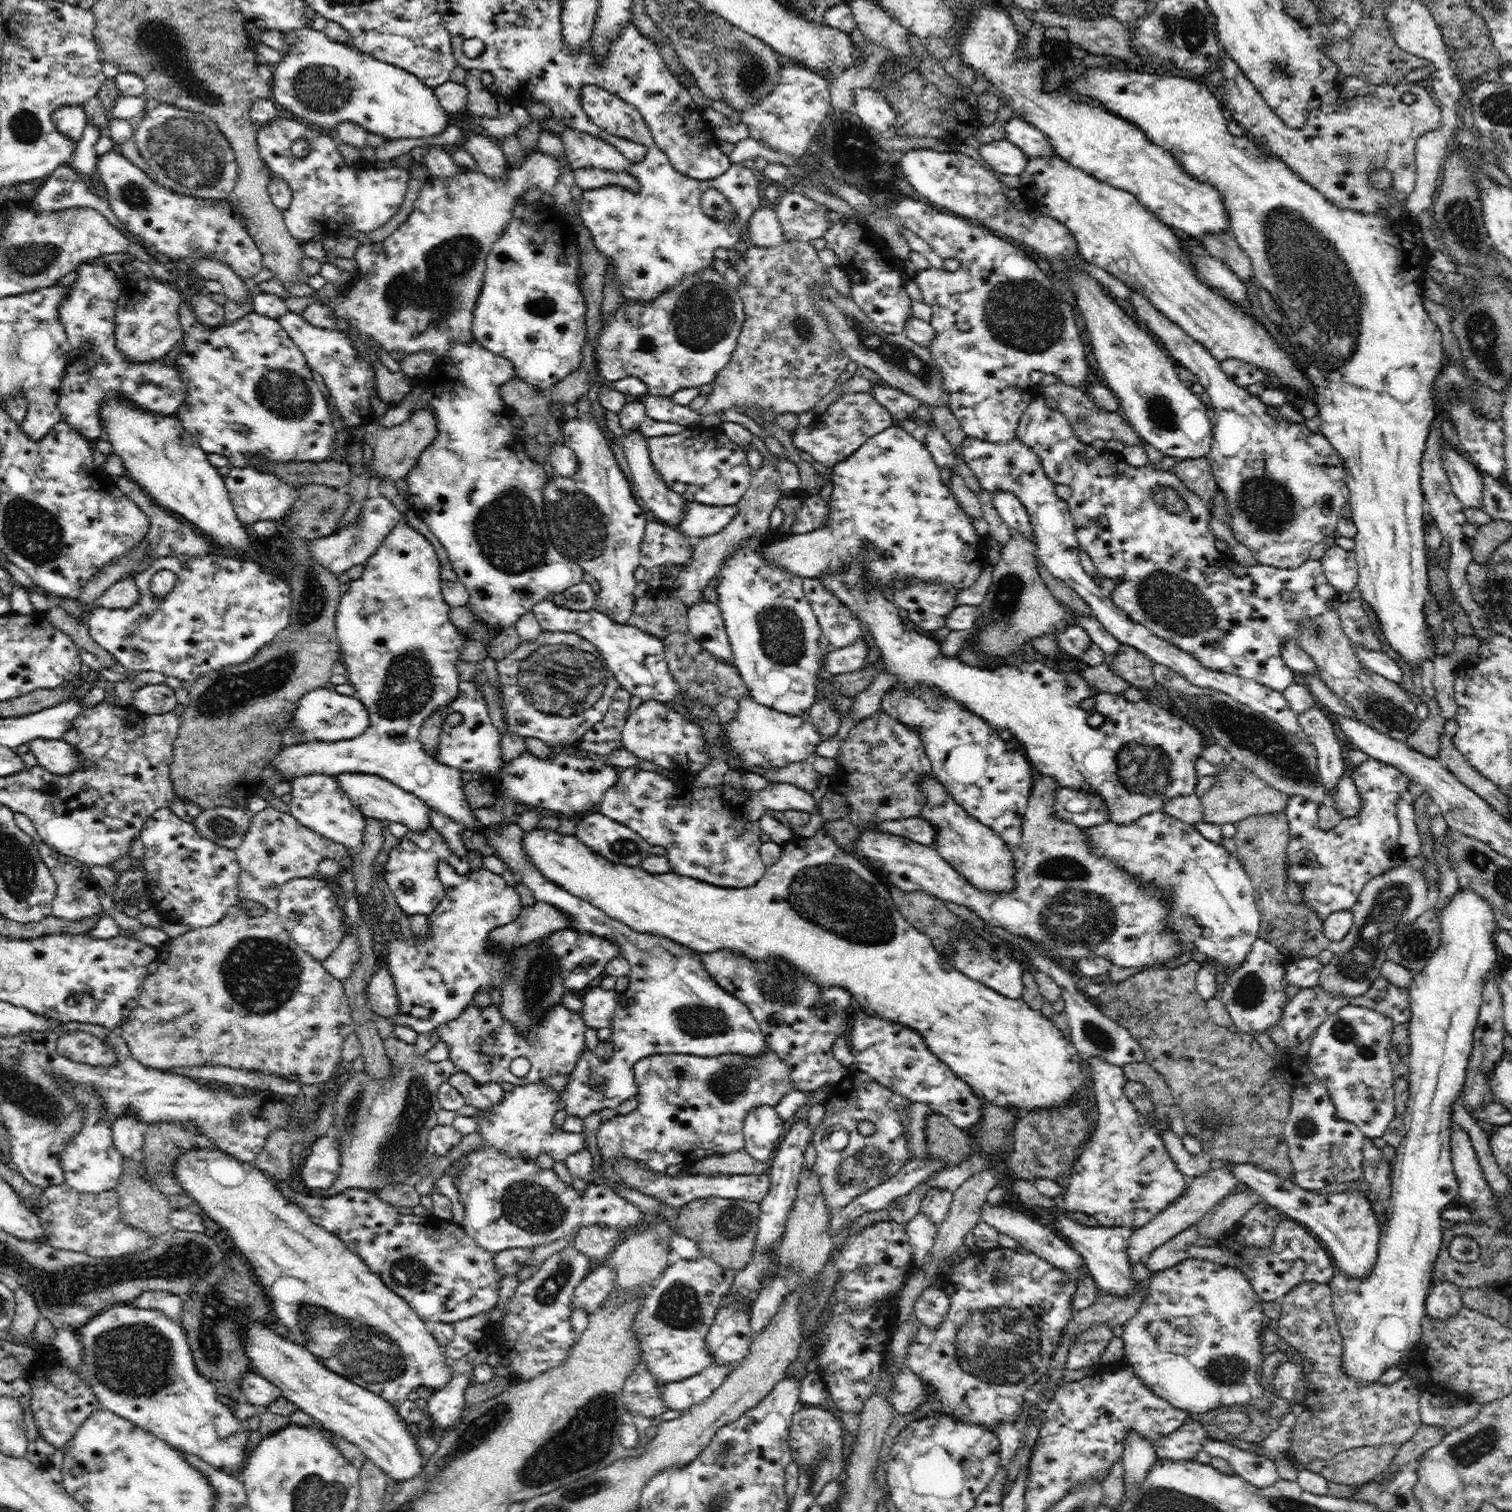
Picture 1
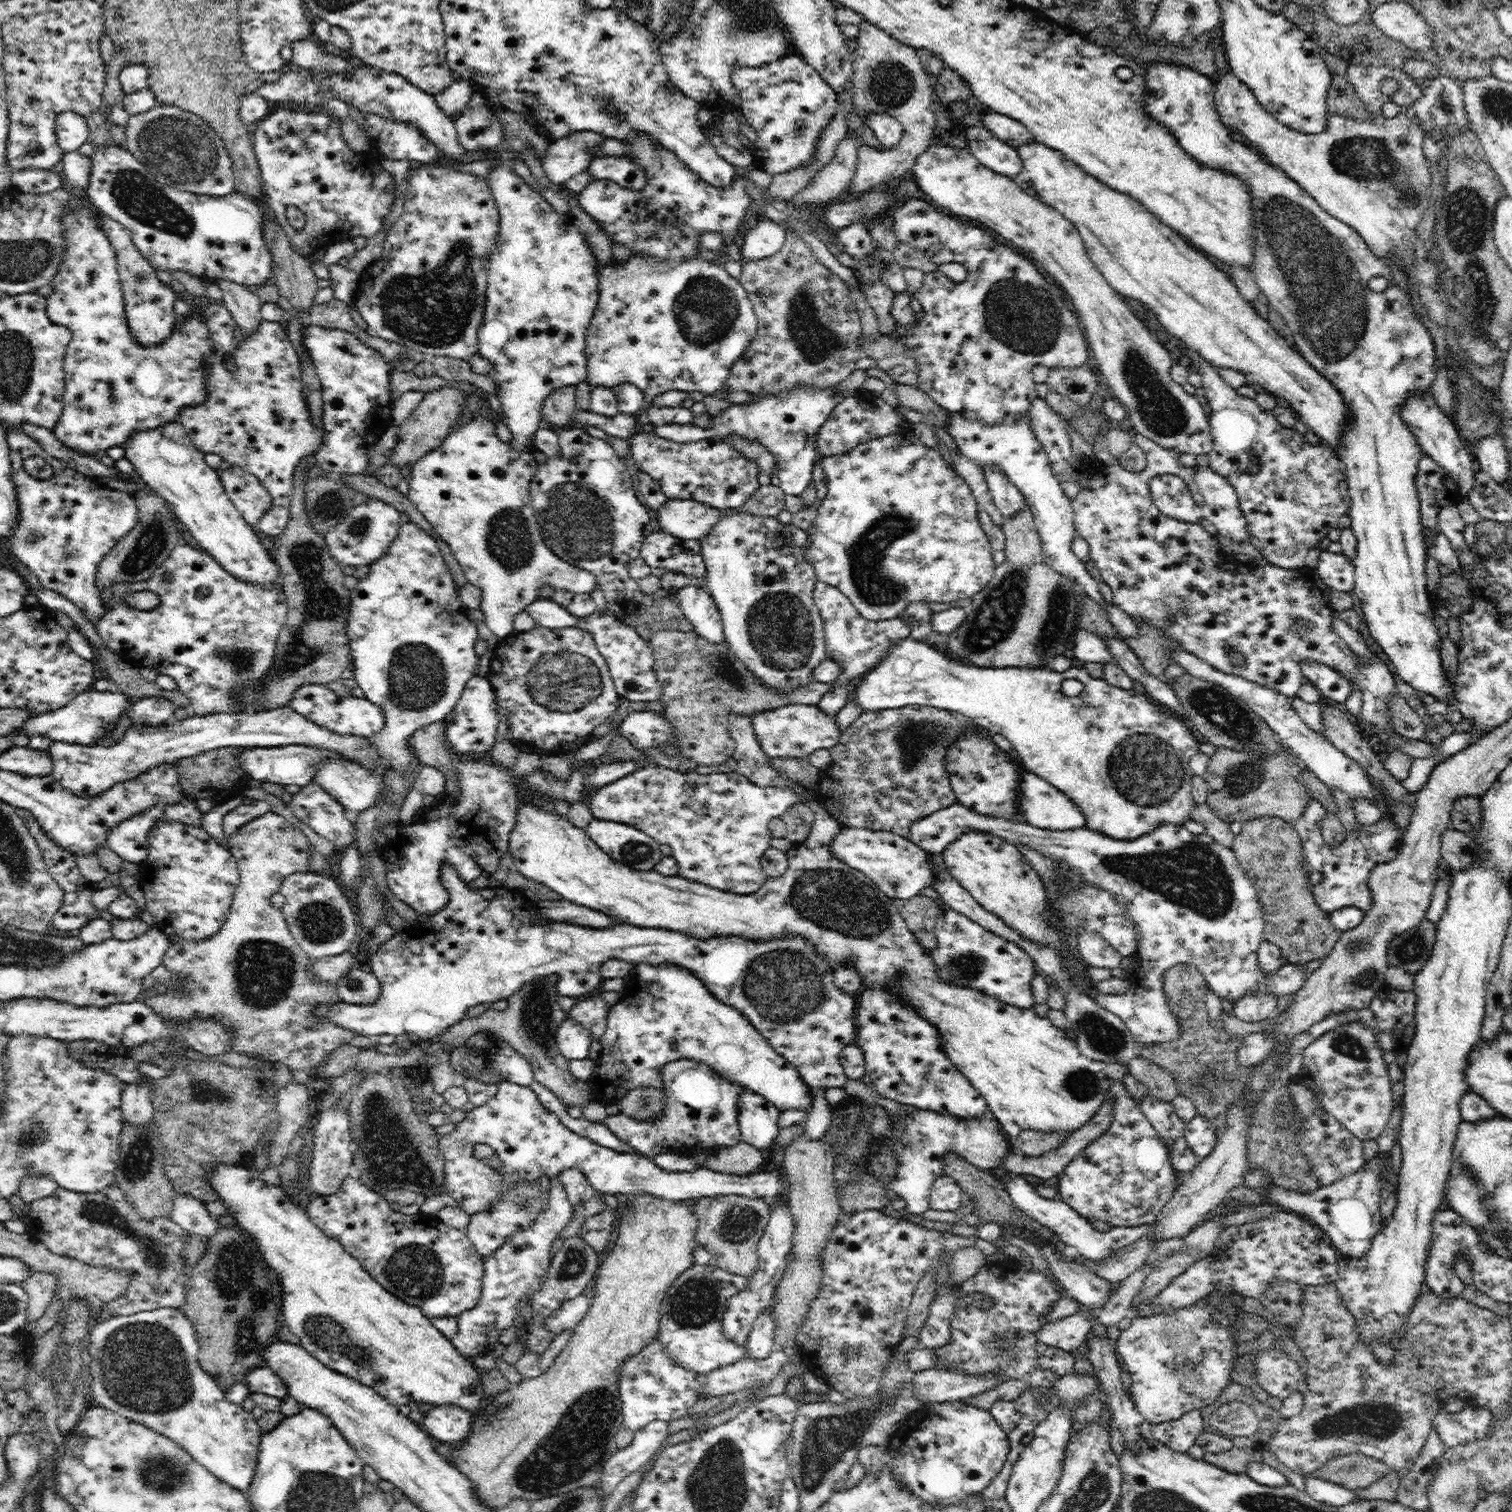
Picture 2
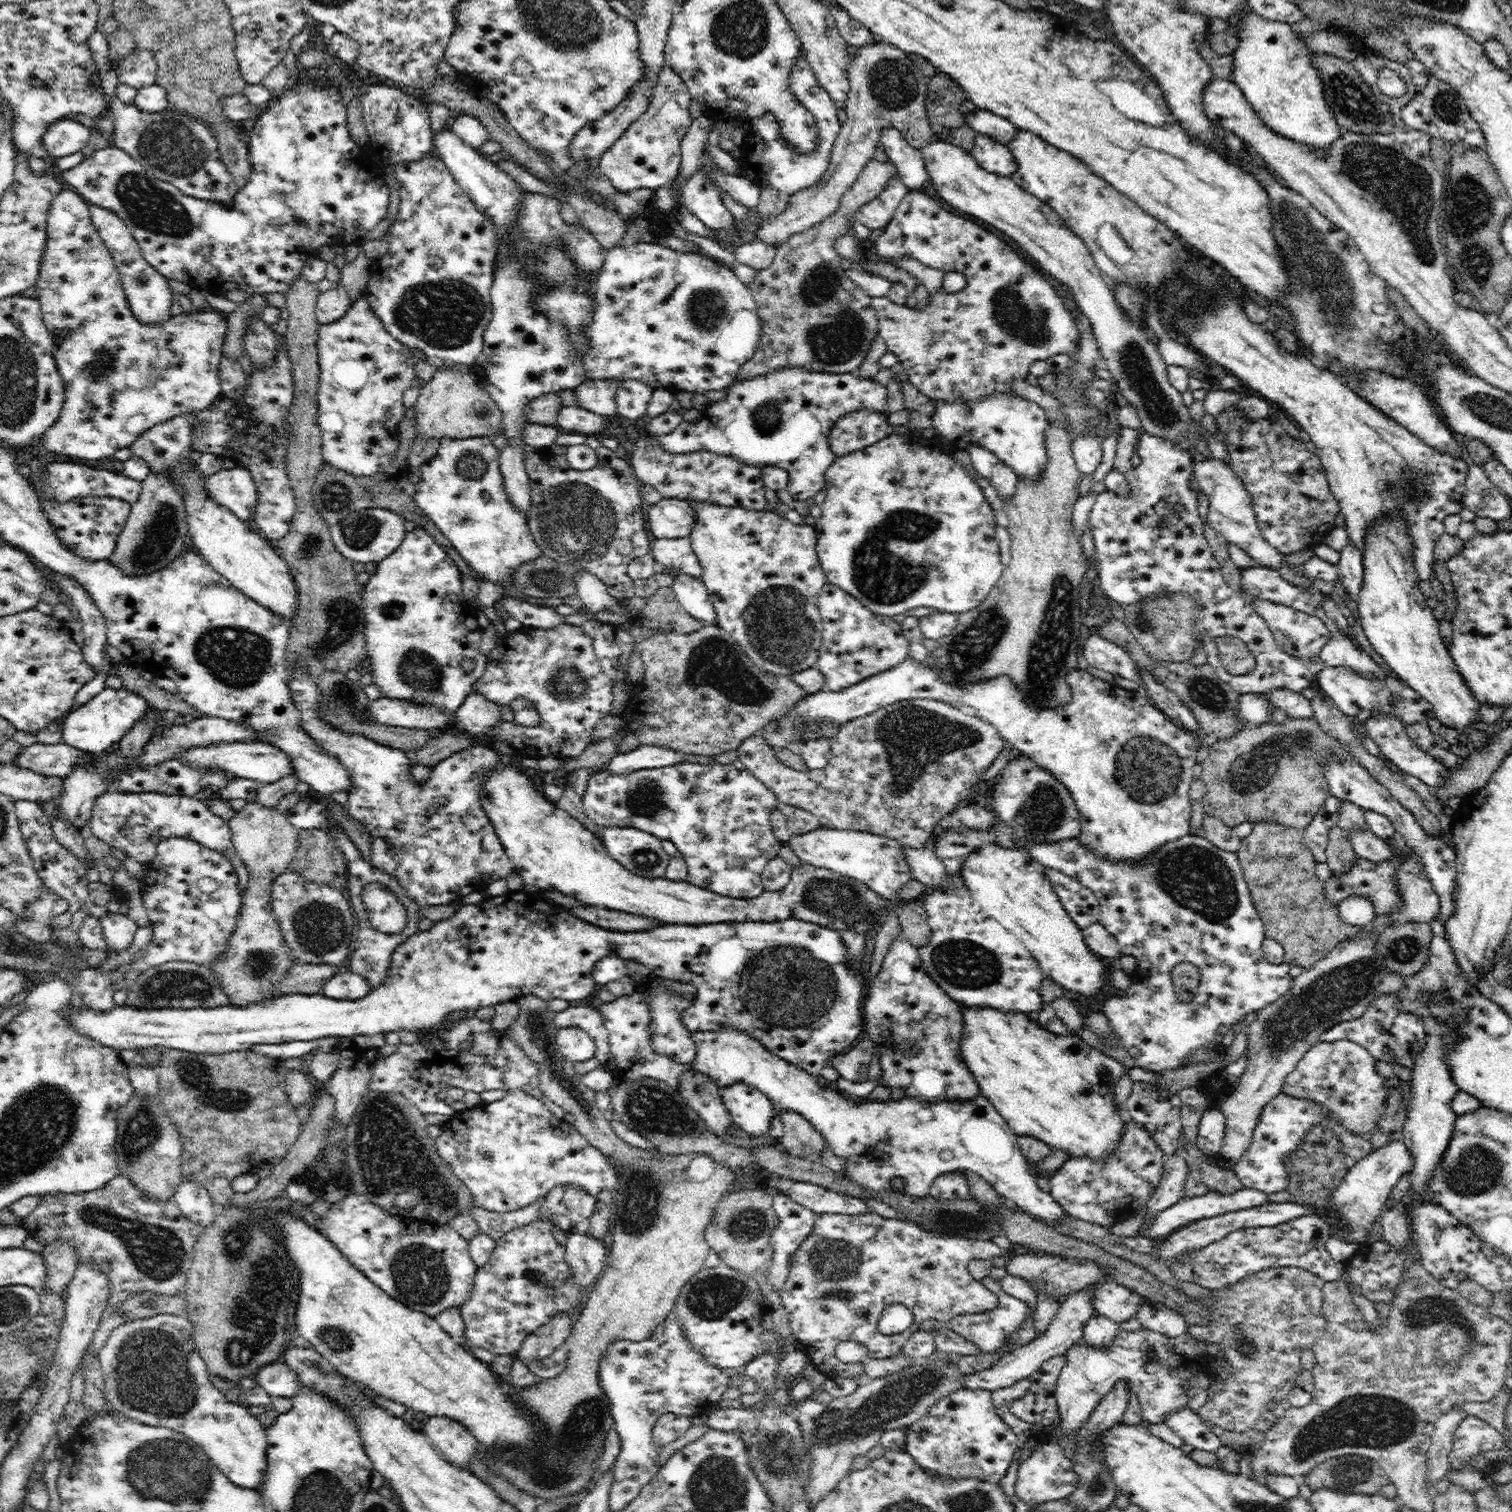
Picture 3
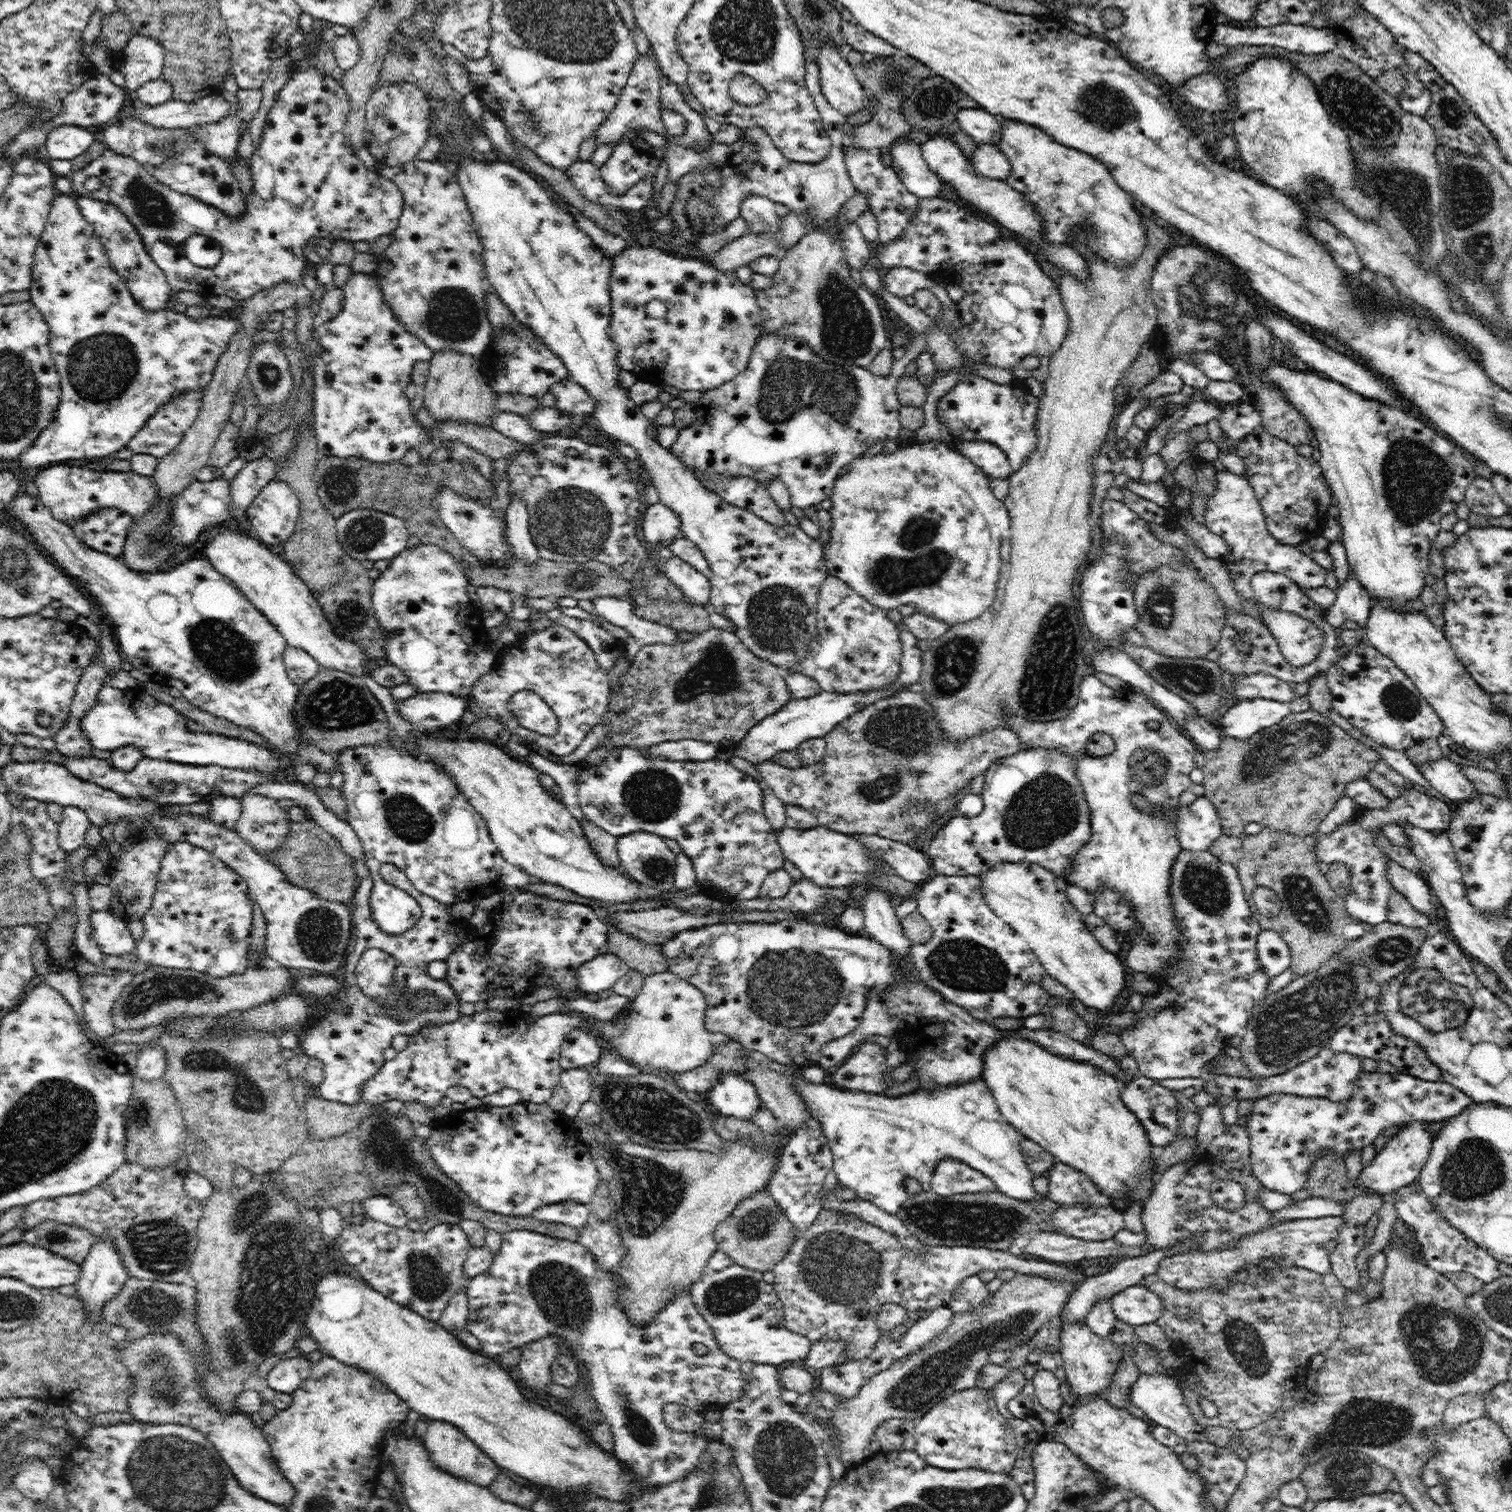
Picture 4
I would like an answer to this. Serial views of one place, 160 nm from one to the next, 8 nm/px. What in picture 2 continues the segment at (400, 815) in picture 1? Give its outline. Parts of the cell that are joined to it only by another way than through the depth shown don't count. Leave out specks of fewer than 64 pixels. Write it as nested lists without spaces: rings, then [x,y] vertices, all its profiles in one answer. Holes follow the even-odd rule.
[[[324,760],[314,776],[332,798],[336,799],[351,815],[359,815],[382,800],[384,776],[374,774],[347,760]]]

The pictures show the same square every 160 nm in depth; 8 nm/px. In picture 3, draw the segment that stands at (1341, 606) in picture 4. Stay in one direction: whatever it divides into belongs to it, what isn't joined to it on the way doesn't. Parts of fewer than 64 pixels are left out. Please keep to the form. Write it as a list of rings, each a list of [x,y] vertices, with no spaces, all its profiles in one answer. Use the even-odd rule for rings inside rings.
[[[1349,542],[1340,551],[1340,560],[1338,561],[1338,580],[1341,581],[1346,592],[1354,599],[1358,600],[1358,594],[1362,590],[1363,554],[1362,550],[1356,548],[1356,545]]]

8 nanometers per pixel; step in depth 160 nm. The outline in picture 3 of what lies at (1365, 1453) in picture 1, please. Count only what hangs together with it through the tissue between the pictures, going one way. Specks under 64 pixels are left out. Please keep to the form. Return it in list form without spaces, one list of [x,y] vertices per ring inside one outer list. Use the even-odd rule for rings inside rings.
[[[1340,1455],[1315,1466],[1306,1476],[1306,1484],[1314,1492],[1326,1488],[1344,1494],[1374,1495],[1390,1484],[1389,1476],[1374,1458]]]

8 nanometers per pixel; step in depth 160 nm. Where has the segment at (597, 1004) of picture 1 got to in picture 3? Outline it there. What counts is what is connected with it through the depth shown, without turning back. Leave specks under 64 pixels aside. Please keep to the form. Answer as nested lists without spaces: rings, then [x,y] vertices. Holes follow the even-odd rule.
[[[594,1001],[588,1005],[573,1006],[567,1010],[554,1013],[552,1024],[556,1028],[580,1027],[594,1040],[595,1059],[604,1070],[612,1070],[612,1053],[610,1053],[608,1033],[603,1017]]]

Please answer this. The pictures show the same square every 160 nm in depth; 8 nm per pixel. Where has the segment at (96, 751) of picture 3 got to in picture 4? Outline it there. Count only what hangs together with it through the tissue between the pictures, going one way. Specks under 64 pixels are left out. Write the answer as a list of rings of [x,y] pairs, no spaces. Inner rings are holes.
[[[104,684],[96,696],[94,706],[82,718],[80,727],[91,746],[102,751],[112,752],[132,746],[138,748],[145,758],[198,766],[216,765],[247,772],[254,770],[267,776],[274,776],[282,769],[274,753],[260,745],[238,737],[191,732],[182,713],[148,695],[141,686],[121,690]]]

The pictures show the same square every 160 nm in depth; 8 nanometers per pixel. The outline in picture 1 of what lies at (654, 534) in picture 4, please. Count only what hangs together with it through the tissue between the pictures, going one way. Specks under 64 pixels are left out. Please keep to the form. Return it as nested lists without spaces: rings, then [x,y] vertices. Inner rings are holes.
[[[687,501],[682,518],[675,528],[694,540],[713,536],[724,530],[723,528],[736,516],[736,511],[736,504],[734,506],[710,506]]]

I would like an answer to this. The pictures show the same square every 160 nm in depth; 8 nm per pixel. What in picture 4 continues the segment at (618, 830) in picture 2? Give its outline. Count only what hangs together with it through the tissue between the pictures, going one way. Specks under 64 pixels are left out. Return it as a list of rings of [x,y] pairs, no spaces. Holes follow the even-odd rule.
[[[642,831],[616,837],[620,872],[640,885],[652,886],[660,892],[675,889],[676,855],[664,841],[665,839],[661,836]]]

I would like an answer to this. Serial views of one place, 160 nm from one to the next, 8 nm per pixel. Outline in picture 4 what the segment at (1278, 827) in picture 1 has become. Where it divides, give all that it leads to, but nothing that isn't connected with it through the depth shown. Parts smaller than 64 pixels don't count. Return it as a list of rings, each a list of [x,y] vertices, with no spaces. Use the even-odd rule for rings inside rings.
[[[1263,826],[1261,832],[1255,835],[1242,835],[1243,857],[1237,864],[1238,875],[1243,885],[1246,900],[1253,909],[1253,916],[1259,921],[1264,930],[1272,929],[1284,939],[1288,945],[1291,954],[1290,968],[1296,975],[1306,974],[1318,970],[1326,960],[1330,958],[1341,958],[1342,960],[1351,960],[1358,964],[1365,964],[1370,969],[1370,978],[1375,980],[1381,986],[1390,982],[1401,972],[1409,971],[1414,967],[1416,957],[1420,947],[1426,938],[1424,928],[1412,928],[1411,926],[1402,926],[1386,921],[1380,924],[1371,925],[1360,922],[1364,929],[1364,934],[1354,940],[1348,940],[1342,935],[1342,928],[1351,922],[1358,922],[1354,917],[1348,914],[1345,907],[1345,900],[1334,889],[1330,887],[1326,876],[1320,872],[1318,860],[1313,851],[1313,843],[1307,838],[1290,832],[1282,832],[1272,827]],[[1257,887],[1266,887],[1274,890],[1281,900],[1281,909],[1278,915],[1267,918],[1255,909],[1252,892]]]

